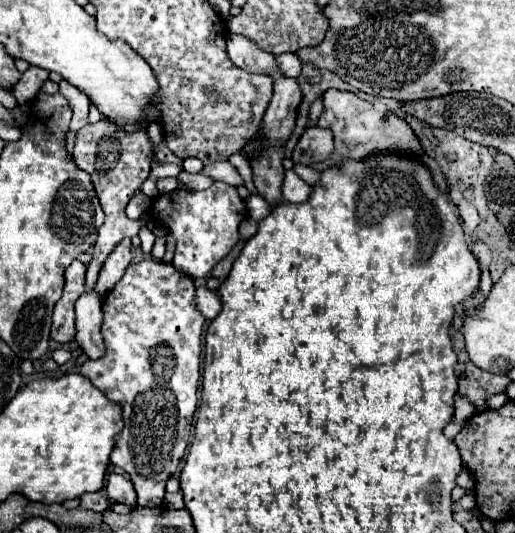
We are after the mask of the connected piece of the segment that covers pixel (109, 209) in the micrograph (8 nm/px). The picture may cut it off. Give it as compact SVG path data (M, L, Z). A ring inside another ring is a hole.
M102 118L100 122L88 124L76 132L74 162L80 170L90 174L94 190L96 190L102 210L106 214L106 220L104 220L102 228L98 230L98 240L92 250L92 262L88 264L88 272L86 272L86 292L88 292L96 284L100 268L104 266L110 252L118 246L118 242L122 238L136 236L140 230L140 222L126 218L124 210L126 210L126 204L130 202L130 198L134 196L134 192L140 190L140 186L144 184L144 180L150 174L152 142L144 130L130 134L130 132L124 132L124 128L116 126L114 122Z

